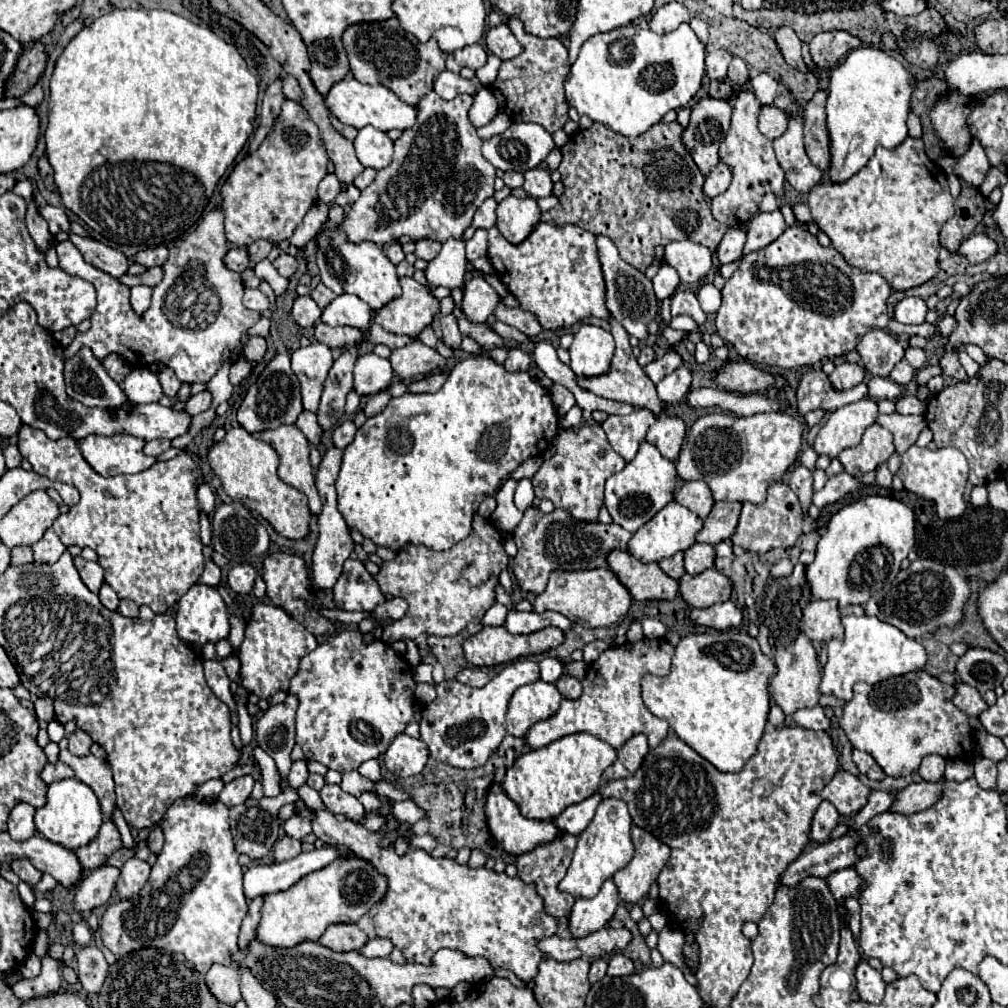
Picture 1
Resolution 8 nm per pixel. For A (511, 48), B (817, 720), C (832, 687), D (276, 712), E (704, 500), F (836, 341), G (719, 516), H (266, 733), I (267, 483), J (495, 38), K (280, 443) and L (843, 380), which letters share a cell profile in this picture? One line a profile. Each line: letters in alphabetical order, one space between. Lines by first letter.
A J
B
C
D H
E
F
G
I
K
L

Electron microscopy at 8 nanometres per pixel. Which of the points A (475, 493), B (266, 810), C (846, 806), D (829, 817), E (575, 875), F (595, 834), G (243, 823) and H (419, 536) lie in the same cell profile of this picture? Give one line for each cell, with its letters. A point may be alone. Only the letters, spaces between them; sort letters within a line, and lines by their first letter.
A H
B G
C
D
E F

